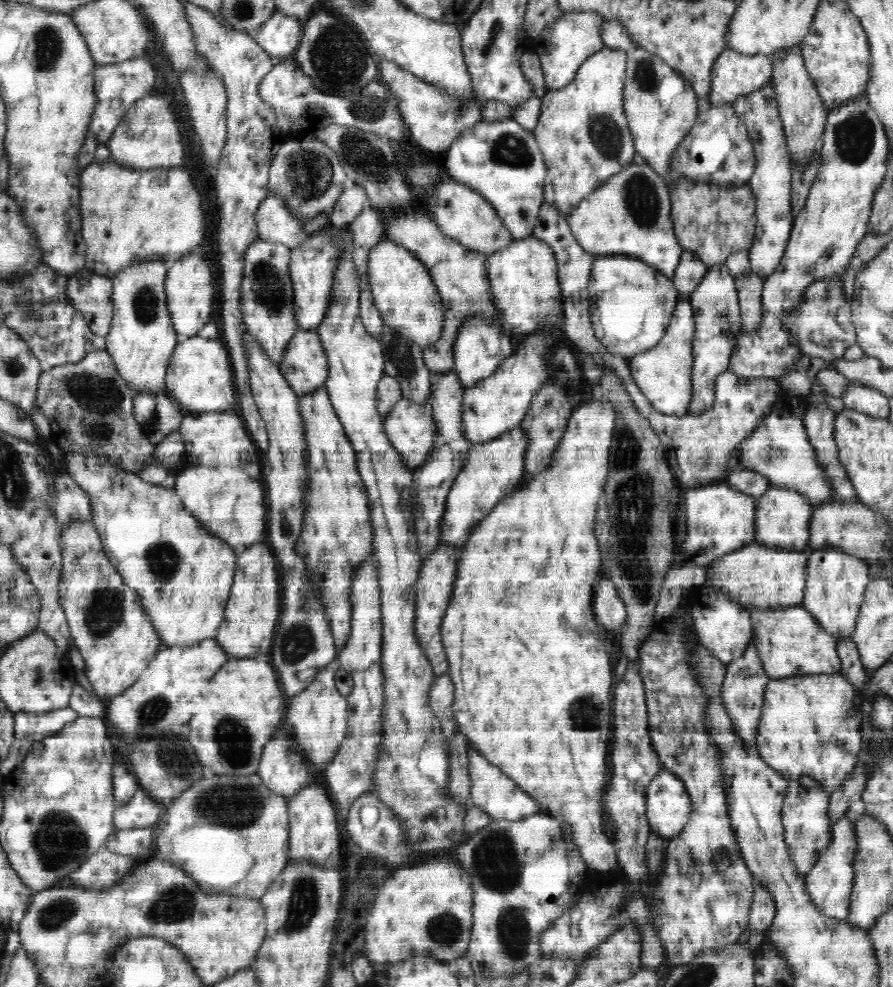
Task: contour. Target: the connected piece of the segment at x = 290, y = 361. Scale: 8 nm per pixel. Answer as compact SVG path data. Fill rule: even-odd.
M299 329L292 336L279 370L293 392L301 398L325 386L329 363L316 329Z

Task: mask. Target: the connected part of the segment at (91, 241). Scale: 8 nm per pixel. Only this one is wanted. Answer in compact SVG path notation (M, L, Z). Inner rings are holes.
M112 160L90 164L81 172L80 183L81 231L87 246L85 274L95 273L108 278L116 276L131 264L146 260L172 259L192 251L206 232L202 196L195 188L186 168L136 170L124 168Z

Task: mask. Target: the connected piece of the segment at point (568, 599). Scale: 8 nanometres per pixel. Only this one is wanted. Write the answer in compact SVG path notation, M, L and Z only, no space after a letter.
M592 399L580 408L573 410L564 437L552 456L552 464L542 472L533 475L533 480L516 488L510 496L504 499L478 524L472 528L470 538L460 551L458 572L452 588L452 598L442 620L440 635L446 657L448 657L448 675L456 686L456 696L453 713L459 726L459 731L466 735L471 746L484 755L492 764L501 768L524 792L534 800L538 800L543 811L569 824L574 843L579 847L582 859L586 862L589 873L606 873L614 871L617 865L617 849L615 842L604 831L606 813L602 805L602 796L611 776L608 768L608 744L612 738L612 694L616 678L612 672L610 656L604 644L603 630L595 620L593 613L594 586L602 577L603 555L594 534L594 523L598 509L598 501L603 495L604 485L609 471L609 450L614 435L617 408L613 402Z

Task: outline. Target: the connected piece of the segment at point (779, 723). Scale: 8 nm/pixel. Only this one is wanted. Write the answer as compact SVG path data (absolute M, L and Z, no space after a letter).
M840 673L769 679L754 742L759 755L786 781L796 781L801 776L810 776L819 782L819 786L826 793L834 793L851 775L863 745L862 714L853 708L855 696L852 683Z

